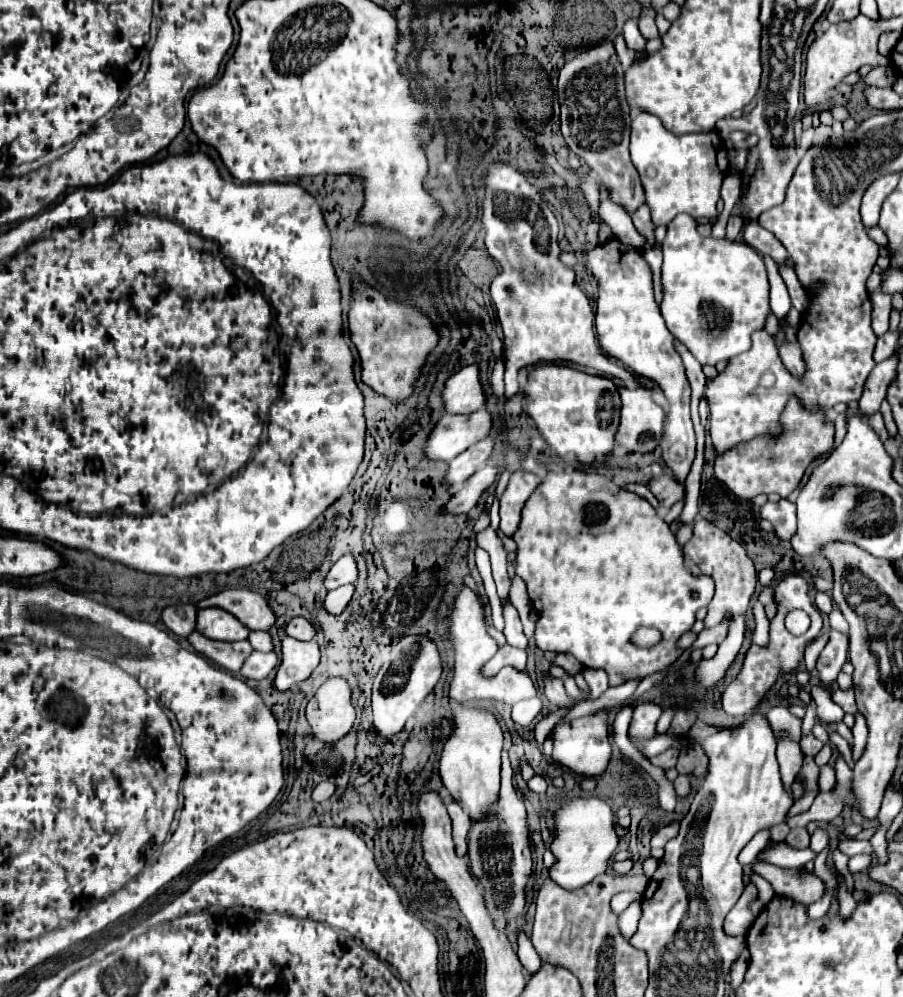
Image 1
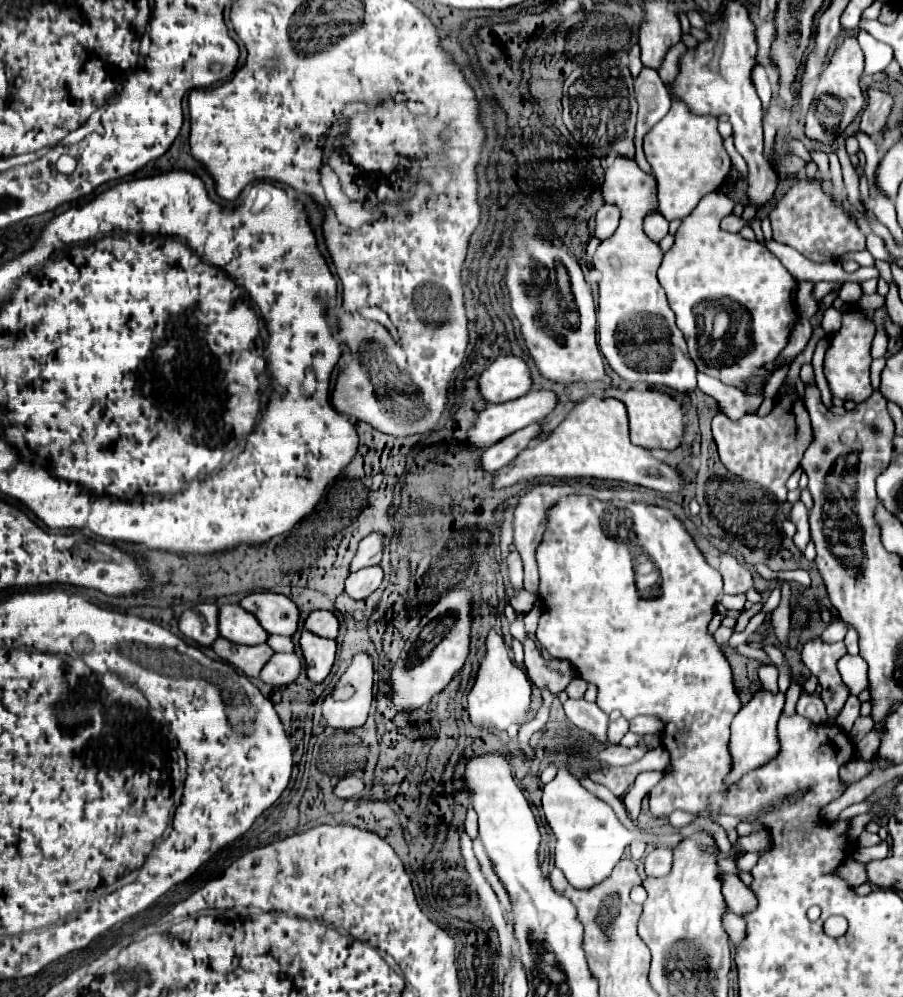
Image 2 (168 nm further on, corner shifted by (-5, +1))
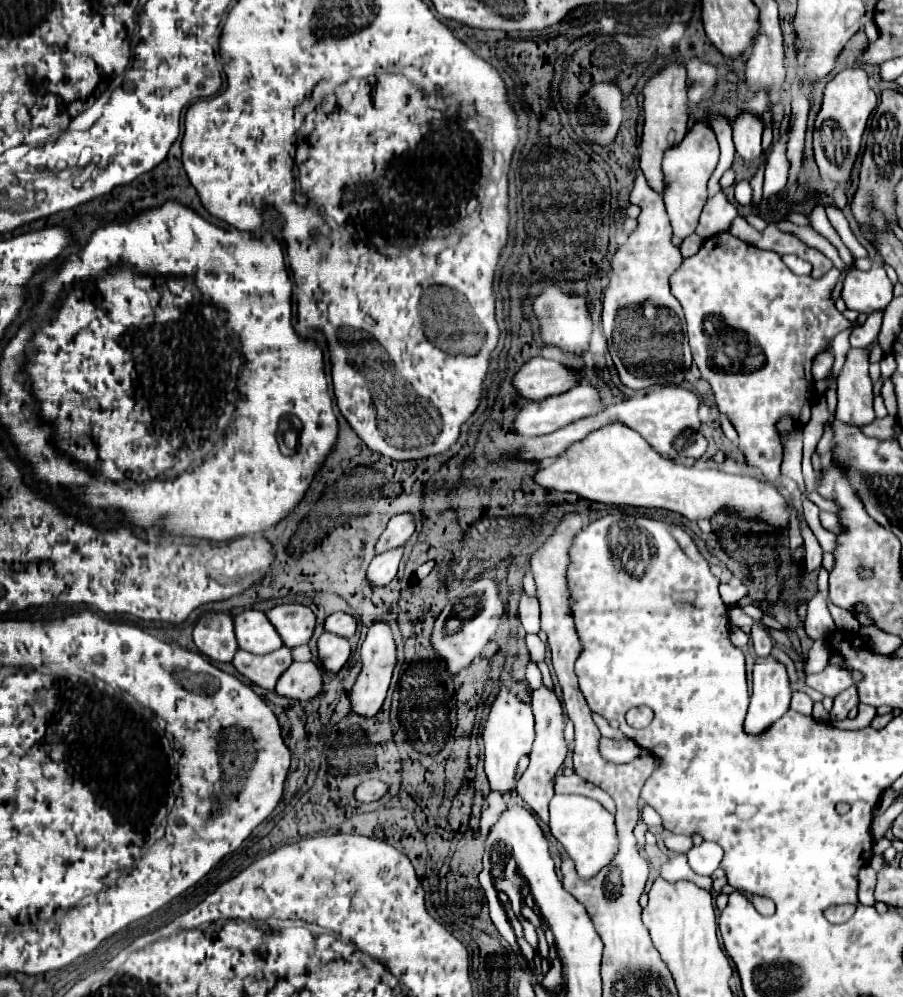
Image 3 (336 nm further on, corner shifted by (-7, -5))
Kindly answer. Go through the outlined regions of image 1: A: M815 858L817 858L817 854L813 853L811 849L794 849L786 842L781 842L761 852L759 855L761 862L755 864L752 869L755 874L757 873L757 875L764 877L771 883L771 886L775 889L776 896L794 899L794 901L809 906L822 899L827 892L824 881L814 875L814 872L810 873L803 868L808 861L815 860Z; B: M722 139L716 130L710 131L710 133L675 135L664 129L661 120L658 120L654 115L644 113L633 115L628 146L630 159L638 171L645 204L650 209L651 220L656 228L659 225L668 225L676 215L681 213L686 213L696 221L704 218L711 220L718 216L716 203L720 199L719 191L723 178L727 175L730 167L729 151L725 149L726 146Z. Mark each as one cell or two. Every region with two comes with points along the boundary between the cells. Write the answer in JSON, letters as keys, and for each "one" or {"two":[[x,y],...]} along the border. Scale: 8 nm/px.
{"A":{"two":[[761,861],[781,866],[802,868]]},"B":"one"}

